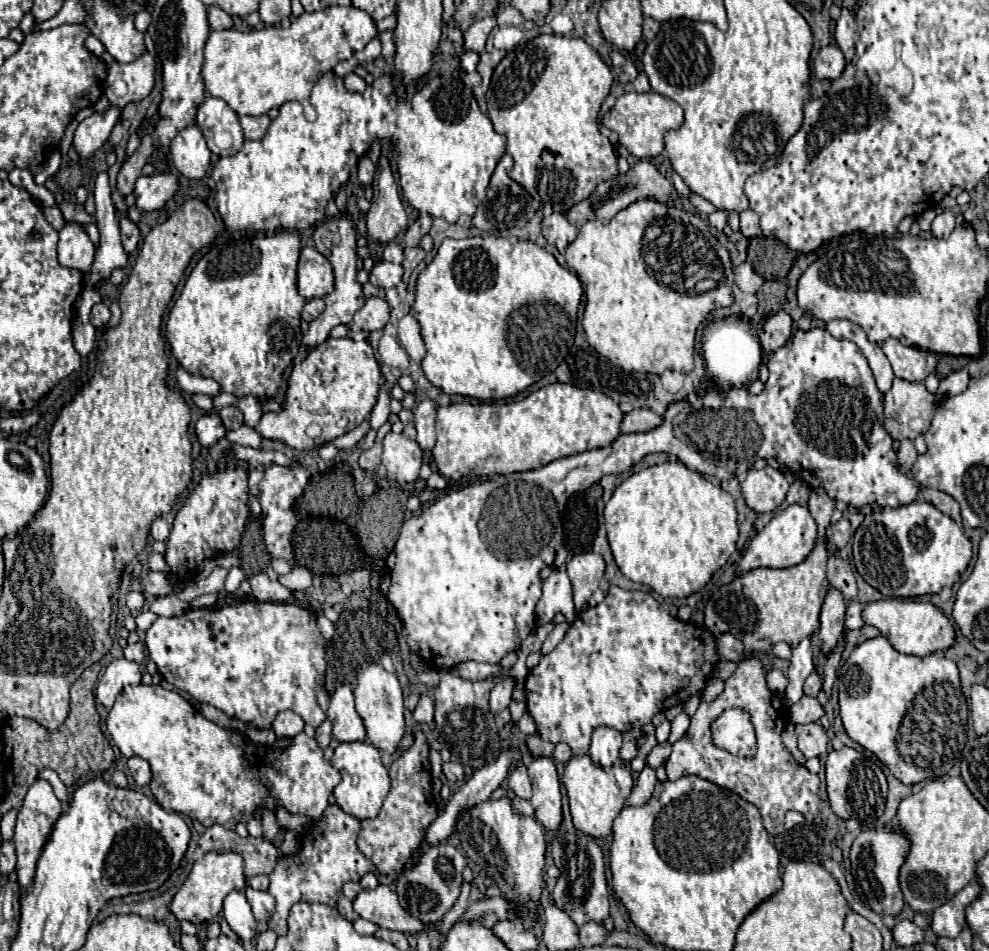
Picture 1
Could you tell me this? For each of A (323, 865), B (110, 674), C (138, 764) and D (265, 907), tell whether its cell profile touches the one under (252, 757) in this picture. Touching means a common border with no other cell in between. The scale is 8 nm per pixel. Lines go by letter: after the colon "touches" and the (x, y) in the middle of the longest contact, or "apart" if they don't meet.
A: touches (322, 814)
B: touches (120, 691)
C: touches (149, 766)
D: apart

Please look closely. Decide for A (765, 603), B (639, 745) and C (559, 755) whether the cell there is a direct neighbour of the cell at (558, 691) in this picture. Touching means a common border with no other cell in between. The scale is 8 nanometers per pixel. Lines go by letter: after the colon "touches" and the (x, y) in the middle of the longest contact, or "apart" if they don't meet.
A: touches (708, 630)
B: touches (635, 726)
C: touches (568, 745)

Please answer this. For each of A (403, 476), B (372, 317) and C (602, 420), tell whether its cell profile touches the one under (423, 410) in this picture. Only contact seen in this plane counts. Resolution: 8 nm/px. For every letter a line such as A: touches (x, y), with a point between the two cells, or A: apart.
A: touches (419, 446)
B: apart
C: touches (436, 429)

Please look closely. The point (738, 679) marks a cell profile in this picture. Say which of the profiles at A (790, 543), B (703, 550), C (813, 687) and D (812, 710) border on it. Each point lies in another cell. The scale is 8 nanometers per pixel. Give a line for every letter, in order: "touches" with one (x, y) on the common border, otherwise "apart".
A: apart
B: apart
C: apart
D: touches (788, 714)

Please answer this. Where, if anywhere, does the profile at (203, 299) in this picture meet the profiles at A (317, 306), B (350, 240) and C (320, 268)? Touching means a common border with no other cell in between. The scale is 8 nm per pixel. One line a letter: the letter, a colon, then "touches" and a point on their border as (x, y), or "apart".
A: touches (301, 310)
B: touches (301, 339)
C: touches (296, 276)

